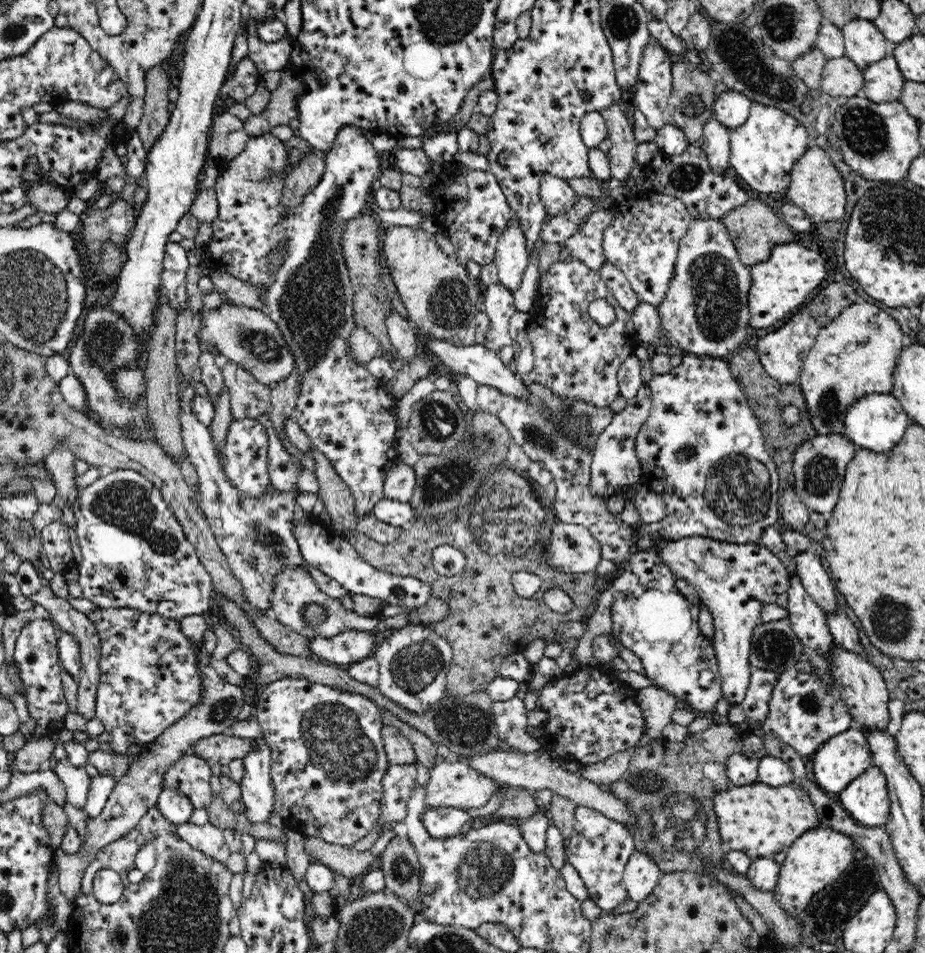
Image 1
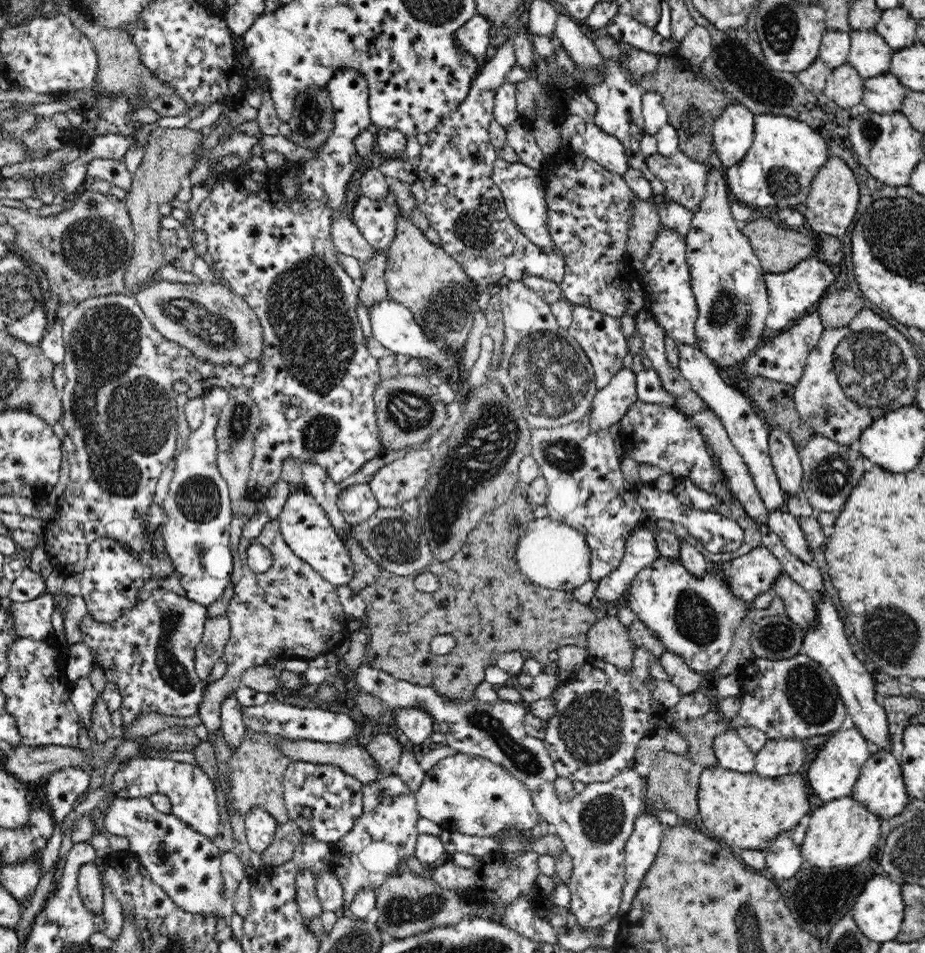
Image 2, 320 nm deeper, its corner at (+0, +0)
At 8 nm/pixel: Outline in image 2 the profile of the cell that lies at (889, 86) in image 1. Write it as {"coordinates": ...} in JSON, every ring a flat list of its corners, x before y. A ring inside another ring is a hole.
{"coordinates":[[890,72,865,80,862,104,875,114,901,112,908,88]]}

